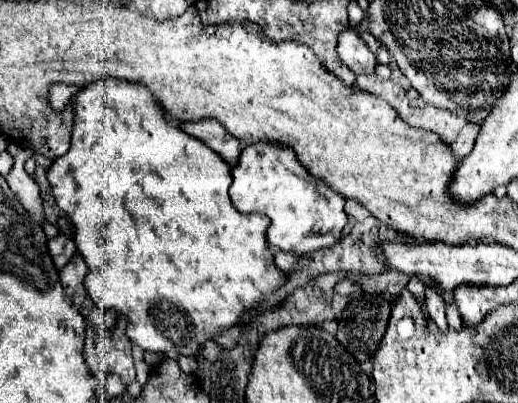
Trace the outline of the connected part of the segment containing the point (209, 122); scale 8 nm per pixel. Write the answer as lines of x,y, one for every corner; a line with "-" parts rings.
204,118
198,122
182,122
180,128
186,134
202,140
208,148
220,154
230,166
234,166
234,162
238,160
238,150
242,150
242,144
238,142
238,138
222,130
222,124
218,124
218,120

